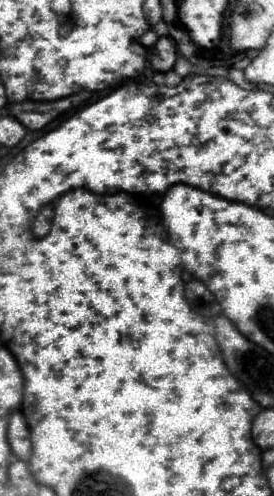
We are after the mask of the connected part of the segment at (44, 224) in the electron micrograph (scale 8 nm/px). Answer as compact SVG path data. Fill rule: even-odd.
M45 205L45 207L37 213L37 217L35 217L33 225L31 225L31 231L35 233L35 237L45 237L45 235L49 233L51 219L53 219L53 207L51 207L51 205Z

